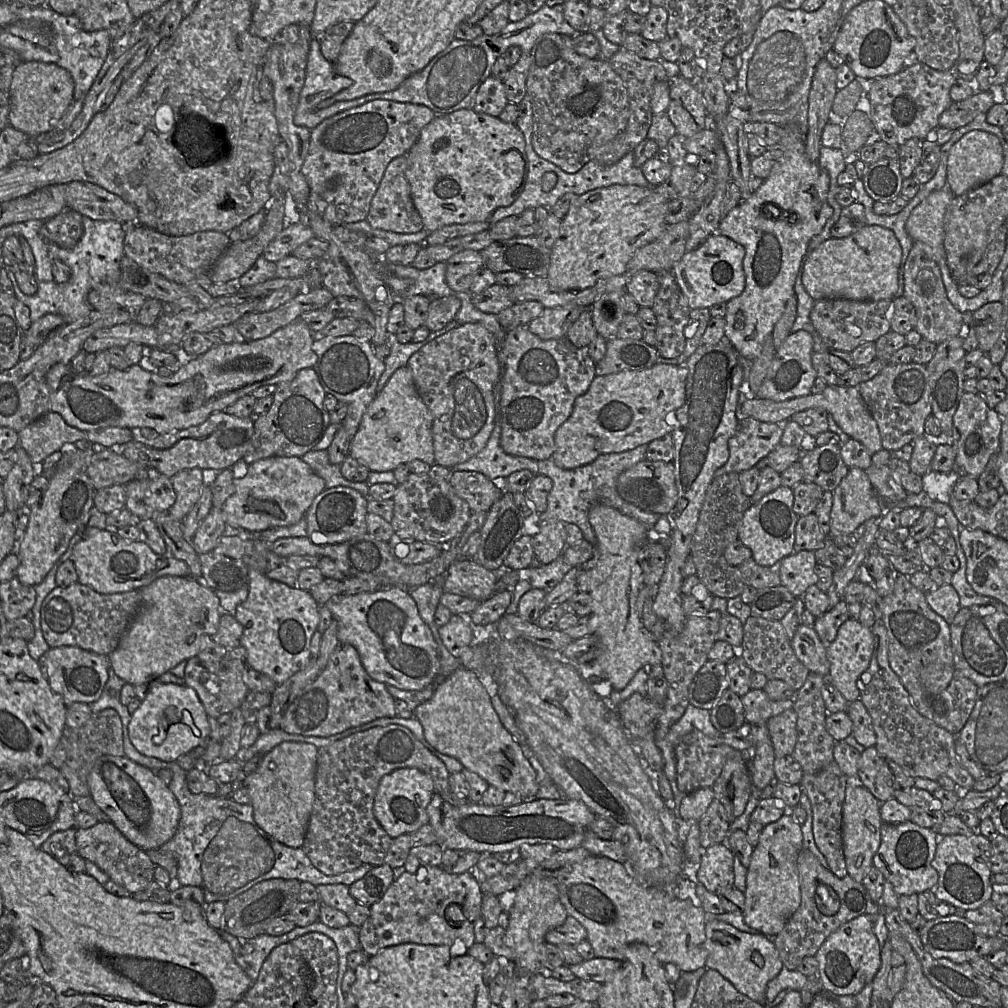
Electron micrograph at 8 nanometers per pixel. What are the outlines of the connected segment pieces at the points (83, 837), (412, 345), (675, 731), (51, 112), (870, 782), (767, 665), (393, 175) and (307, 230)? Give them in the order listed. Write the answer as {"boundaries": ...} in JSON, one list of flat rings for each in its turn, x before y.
{"boundaries":[[[110,820,98,821,91,828,78,829,76,847,83,859,95,863,110,880,129,891,131,896,143,890,154,879,155,865,146,852,127,840]],[[450,321,445,327,434,332,430,332,427,338,421,342,408,342,402,344,398,341,396,334,387,334,387,345,390,348,390,355,384,360,385,370,381,375,378,385,377,394,383,389,392,374,401,367,408,364,408,360,412,354,421,349,424,345,435,339,436,337,446,333,447,331,459,326,457,321]],[[689,703,683,716,669,728,667,734,660,740,655,740,663,756,663,772,672,788,673,800,670,803,670,810,676,819,682,819,680,804,686,793,681,792,677,786,674,750,680,739,693,729,710,737,718,736,720,733,711,722,710,710,697,708]],[[21,62,15,68,9,90,9,125,33,138,53,131,74,101,74,86,71,74,55,64]],[[874,746,861,752,858,779,881,803,894,797,894,776,885,762,885,757]],[[751,615,743,628,743,641,738,651,751,670,764,674,768,680,782,680,798,691,811,672,797,658,781,622]],[[405,153,393,159,386,168,366,217,366,221,373,228,397,233,416,233,424,228,422,218,414,205,411,186,406,177,407,167,408,154]],[[306,223,284,226,282,231,264,249,262,255,268,261,276,263,291,255,297,247,313,237,315,237,314,232]]]}

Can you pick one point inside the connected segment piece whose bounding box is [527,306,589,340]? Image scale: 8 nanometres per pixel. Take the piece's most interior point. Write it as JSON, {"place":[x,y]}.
{"place":[552,323]}

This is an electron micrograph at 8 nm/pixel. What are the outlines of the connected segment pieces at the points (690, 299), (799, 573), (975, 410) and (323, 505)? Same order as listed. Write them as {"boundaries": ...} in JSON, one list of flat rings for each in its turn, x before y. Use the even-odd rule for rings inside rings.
{"boundaries":[[[720,231,712,233,699,248,686,251,671,269,690,309,710,308,715,304,727,303,745,289,745,248,731,238,721,235]],[[793,552,781,560,780,579,796,598,802,598,806,590,817,583,815,552]],[[963,393,953,416,950,443,956,448,953,470,959,477,977,479,984,471,990,458,997,454,1001,443,1002,423,998,413,990,408,979,393]],[[350,487,325,488,306,512,307,536,314,544,340,544,368,532,368,497]]]}

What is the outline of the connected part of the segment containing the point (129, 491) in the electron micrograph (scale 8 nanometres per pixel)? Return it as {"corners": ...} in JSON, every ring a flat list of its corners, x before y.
{"corners":[[150,470,145,479,134,479,125,485,126,508,140,519,151,519,154,512,168,511,176,501,170,477]]}

